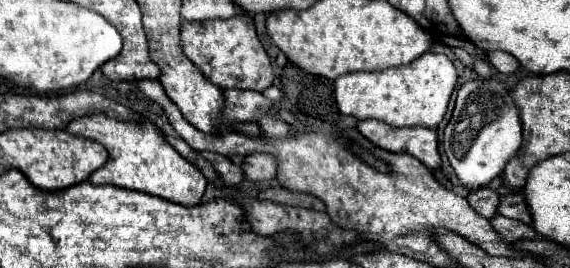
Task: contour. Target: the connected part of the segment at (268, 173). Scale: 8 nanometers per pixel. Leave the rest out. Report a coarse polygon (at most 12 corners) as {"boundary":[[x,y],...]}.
{"boundary":[[265,153],[245,157],[247,181],[271,181],[277,161]]}

